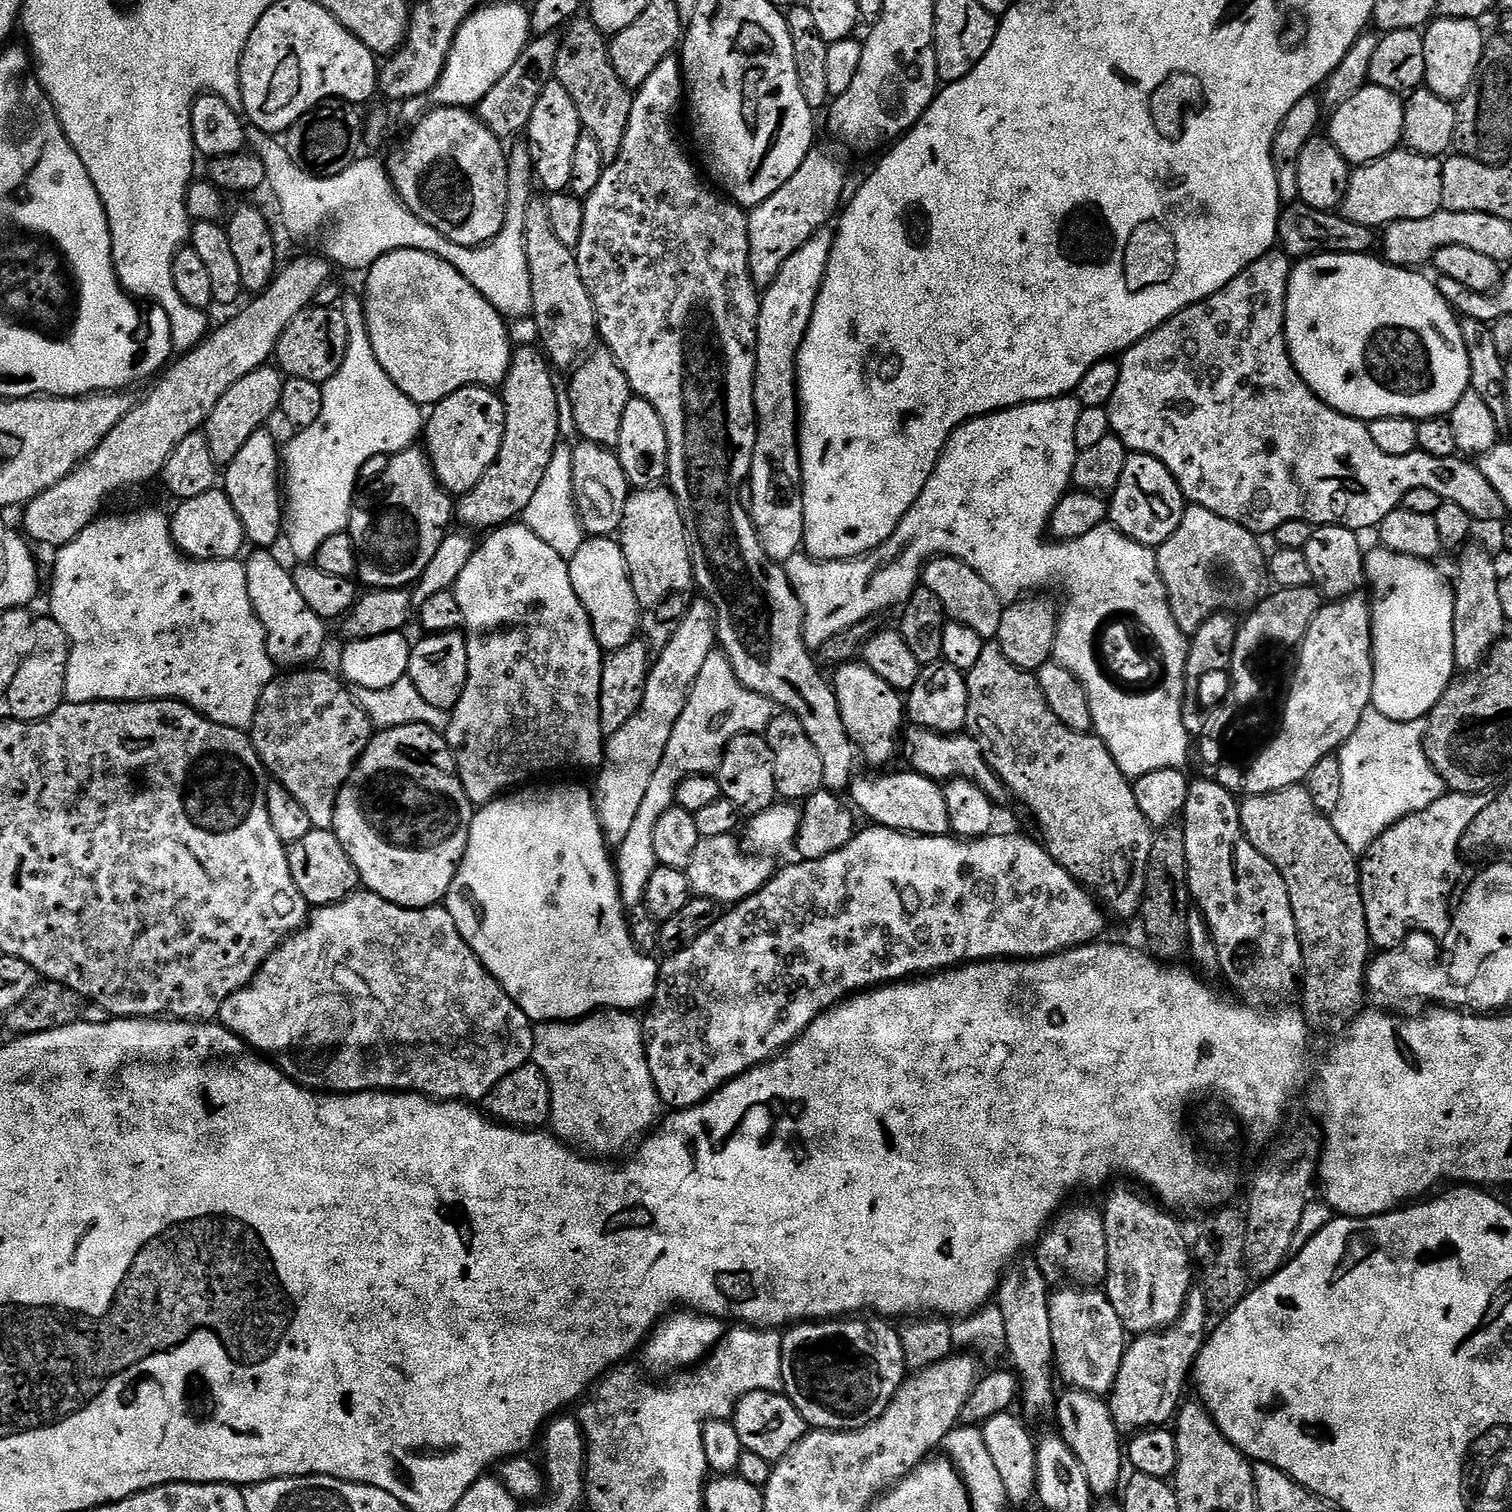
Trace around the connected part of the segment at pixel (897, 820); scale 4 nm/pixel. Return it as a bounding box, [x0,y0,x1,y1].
[850,770,952,836]

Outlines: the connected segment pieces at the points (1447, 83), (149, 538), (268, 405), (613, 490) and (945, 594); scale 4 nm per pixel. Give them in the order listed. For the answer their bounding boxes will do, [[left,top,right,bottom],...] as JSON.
[[1423,18,1485,101],[50,508,274,730],[202,366,284,466],[571,439,630,537],[922,556,1006,641]]

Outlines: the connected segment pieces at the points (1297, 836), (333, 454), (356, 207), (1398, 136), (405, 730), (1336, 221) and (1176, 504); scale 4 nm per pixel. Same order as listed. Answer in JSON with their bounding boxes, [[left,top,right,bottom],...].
[[1239,784,1373,1022],[282,295,426,554],[244,124,534,321],[1326,83,1404,165],[330,724,474,908],[1276,202,1378,258],[1110,452,1185,550]]

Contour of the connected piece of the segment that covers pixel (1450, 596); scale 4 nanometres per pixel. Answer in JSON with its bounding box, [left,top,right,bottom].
[1364,546,1457,722]

